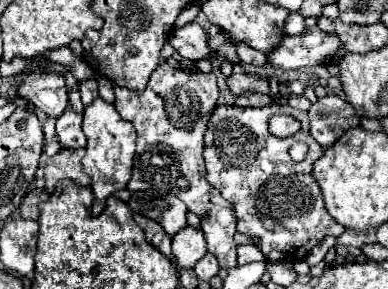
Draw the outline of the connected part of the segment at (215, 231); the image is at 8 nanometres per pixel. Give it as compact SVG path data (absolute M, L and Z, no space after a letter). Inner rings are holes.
M162 63L150 77L142 93L128 89L114 89L116 111L122 119L130 121L138 133L134 171L128 183L130 191L158 191L180 197L188 211L196 213L202 221L202 231L208 243L208 251L218 259L220 267L232 269L236 261L236 213L232 205L206 181L204 167L204 131L210 113L218 101L218 87L214 73L182 73Z

